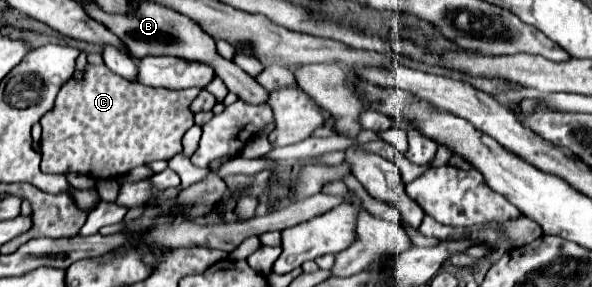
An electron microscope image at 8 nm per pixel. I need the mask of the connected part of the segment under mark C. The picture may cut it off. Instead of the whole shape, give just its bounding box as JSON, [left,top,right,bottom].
[41,63,201,179]

